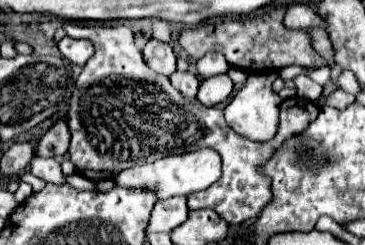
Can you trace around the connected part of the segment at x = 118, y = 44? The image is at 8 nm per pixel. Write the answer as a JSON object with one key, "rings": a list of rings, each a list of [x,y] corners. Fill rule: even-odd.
{"rings":[[[65,21],[63,29],[69,37],[89,39],[95,45],[95,55],[87,61],[77,79],[67,111],[71,133],[69,159],[83,177],[93,181],[113,179],[127,167],[149,163],[165,155],[211,147],[223,159],[223,175],[211,187],[189,195],[189,209],[209,207],[231,225],[243,225],[261,213],[271,201],[271,189],[269,179],[259,175],[257,167],[265,163],[285,139],[301,133],[319,115],[313,101],[301,97],[283,101],[277,135],[269,143],[253,143],[237,135],[225,123],[221,109],[205,107],[197,99],[185,99],[185,95],[171,85],[169,77],[157,75],[135,47],[131,29],[123,25],[87,27],[73,21]],[[309,107],[313,107],[313,113]]]}

